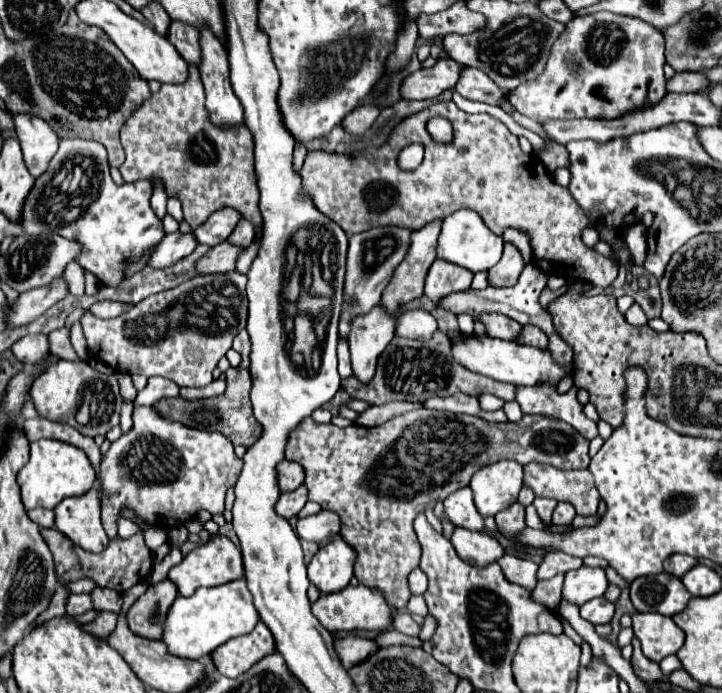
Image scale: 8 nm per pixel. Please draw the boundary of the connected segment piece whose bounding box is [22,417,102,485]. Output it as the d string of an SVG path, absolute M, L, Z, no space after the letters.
M42 417L26 419L22 423L22 433L26 435L28 441L38 441L38 439L46 437L46 439L58 439L58 441L64 441L64 443L70 443L70 445L82 449L88 455L88 459L96 471L96 482L101 485L100 462L102 455L92 437L86 437L68 425L54 423L54 421L42 419Z

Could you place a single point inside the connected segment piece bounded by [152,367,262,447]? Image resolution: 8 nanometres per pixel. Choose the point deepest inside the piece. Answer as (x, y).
(231, 414)

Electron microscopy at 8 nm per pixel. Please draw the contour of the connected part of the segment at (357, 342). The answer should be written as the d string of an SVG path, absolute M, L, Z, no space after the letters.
M378 305L370 313L366 313L366 317L358 317L358 321L354 321L348 345L350 345L352 371L360 383L368 385L372 381L376 371L376 361L380 353L386 349L386 345L392 341L394 327L396 319L384 317Z

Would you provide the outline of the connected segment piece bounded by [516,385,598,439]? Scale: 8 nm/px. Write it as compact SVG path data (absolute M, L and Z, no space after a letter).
M534 385L534 389L518 387L516 401L520 403L524 413L538 413L566 421L586 439L594 439L598 435L598 427L582 413L582 405L576 399L576 391L578 389L572 387L568 393L560 395L556 393L556 387L550 389L550 385Z

